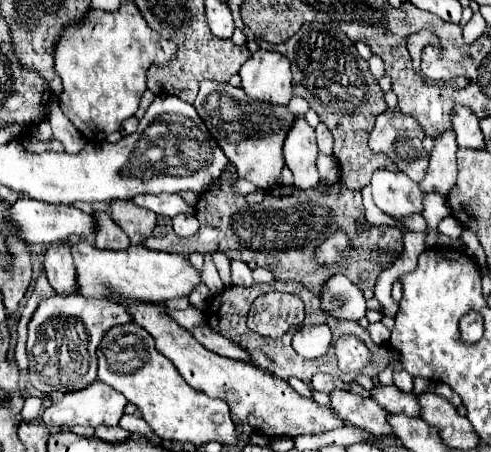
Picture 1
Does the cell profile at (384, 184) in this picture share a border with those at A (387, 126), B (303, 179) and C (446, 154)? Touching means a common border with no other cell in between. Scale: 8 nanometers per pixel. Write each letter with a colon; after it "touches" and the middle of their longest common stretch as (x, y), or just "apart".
A: touches (408, 177)
B: apart
C: touches (421, 188)

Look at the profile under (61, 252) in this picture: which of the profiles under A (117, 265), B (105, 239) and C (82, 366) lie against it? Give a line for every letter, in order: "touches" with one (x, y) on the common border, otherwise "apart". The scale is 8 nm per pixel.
A: touches (75, 269)
B: apart
C: touches (67, 295)

